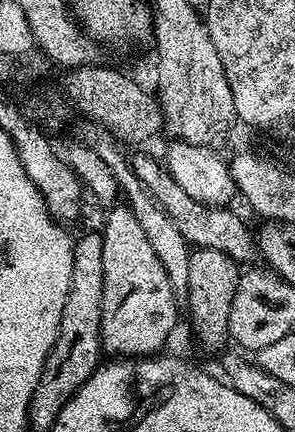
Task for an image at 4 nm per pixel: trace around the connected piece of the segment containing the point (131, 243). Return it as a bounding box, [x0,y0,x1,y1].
[100,205,180,356]

